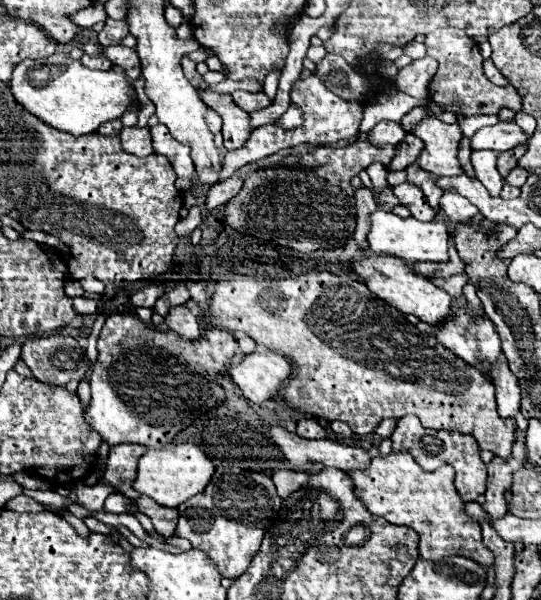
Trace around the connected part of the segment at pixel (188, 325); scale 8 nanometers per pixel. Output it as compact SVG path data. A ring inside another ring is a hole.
M184 305L172 307L170 313L166 315L166 323L172 331L176 331L184 339L198 339L202 335L198 317L192 311L188 311Z

